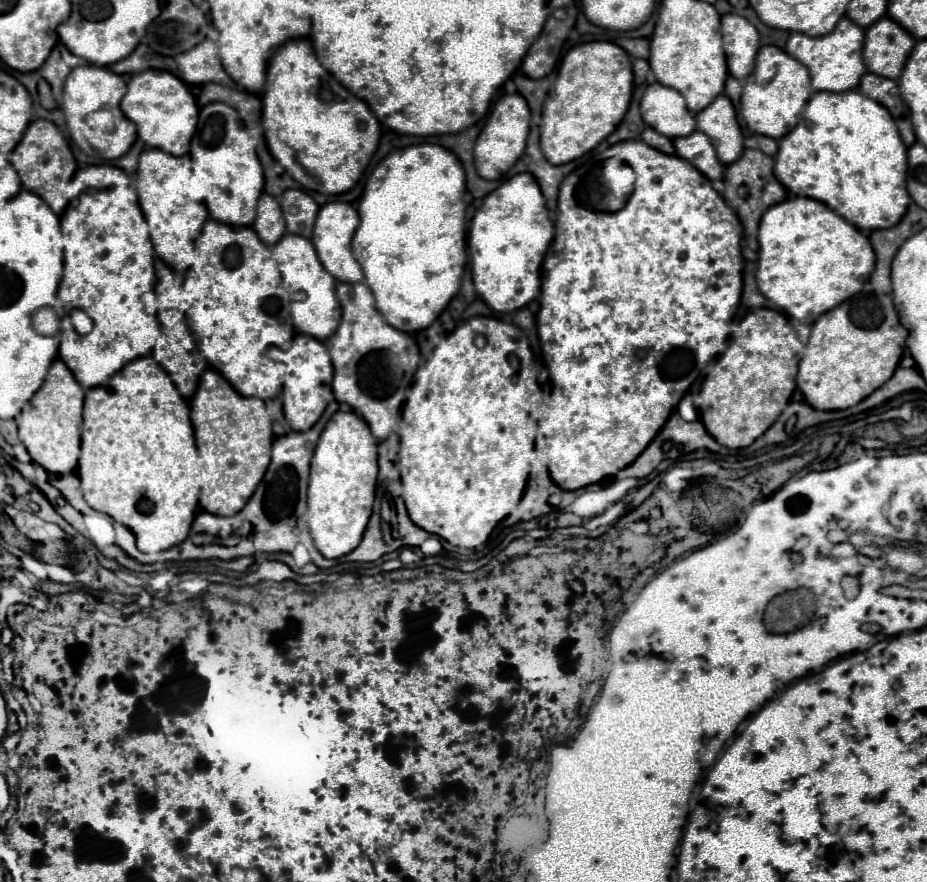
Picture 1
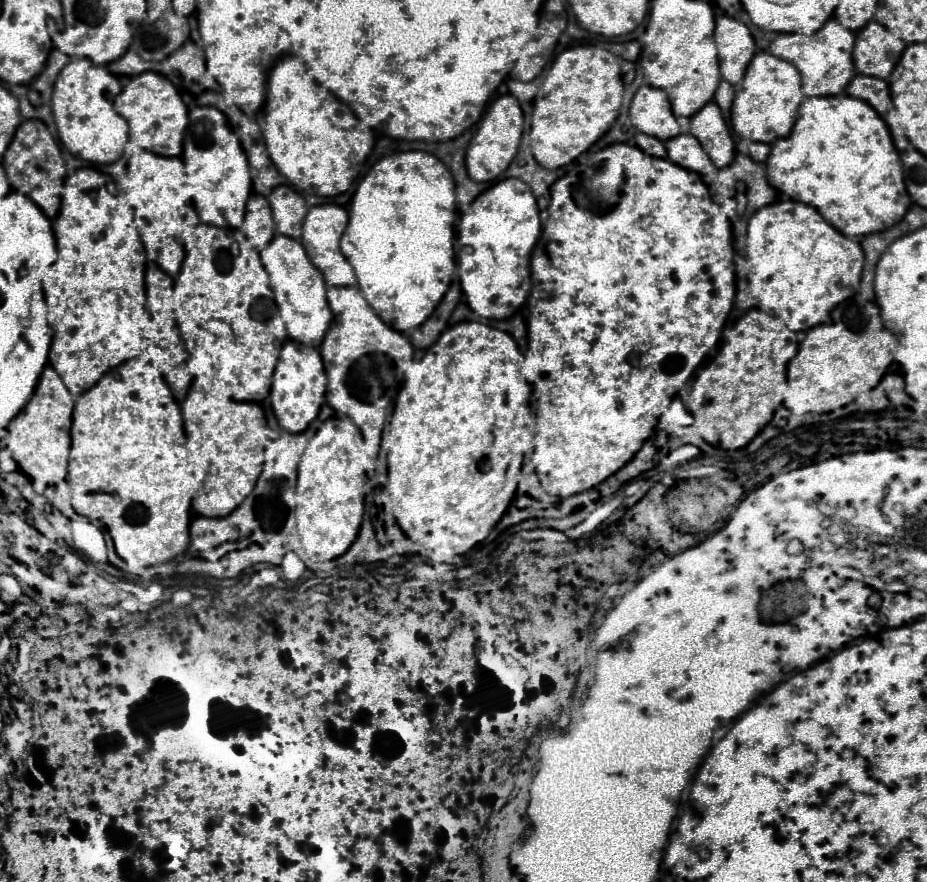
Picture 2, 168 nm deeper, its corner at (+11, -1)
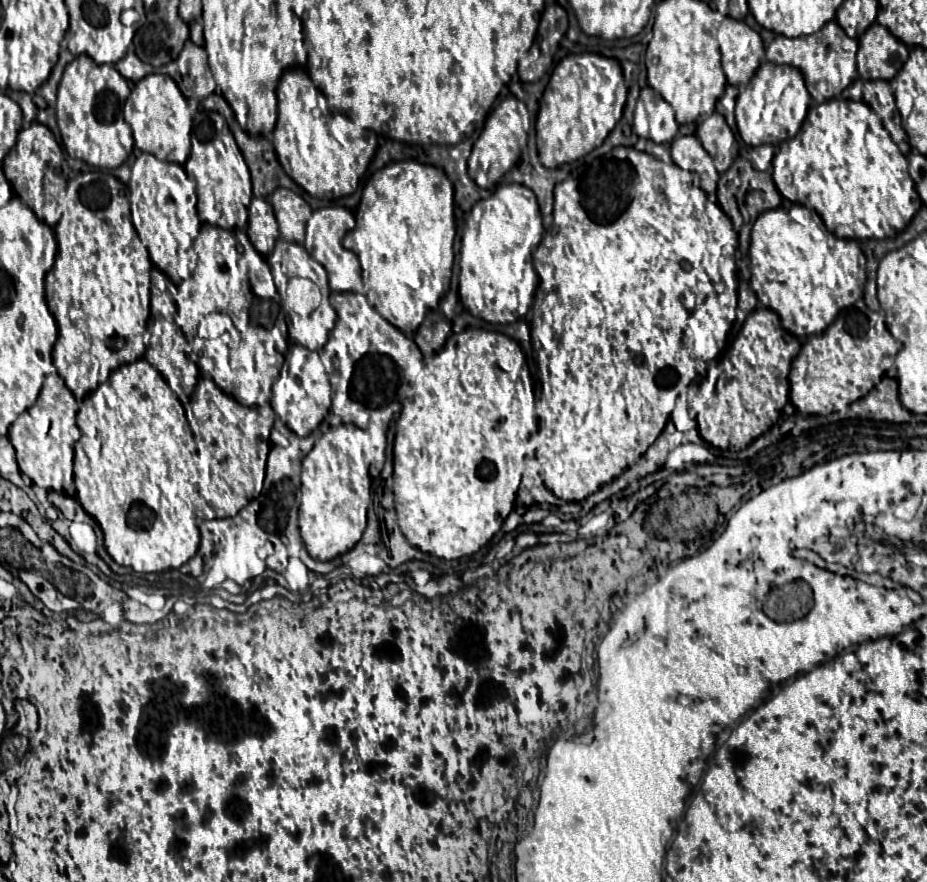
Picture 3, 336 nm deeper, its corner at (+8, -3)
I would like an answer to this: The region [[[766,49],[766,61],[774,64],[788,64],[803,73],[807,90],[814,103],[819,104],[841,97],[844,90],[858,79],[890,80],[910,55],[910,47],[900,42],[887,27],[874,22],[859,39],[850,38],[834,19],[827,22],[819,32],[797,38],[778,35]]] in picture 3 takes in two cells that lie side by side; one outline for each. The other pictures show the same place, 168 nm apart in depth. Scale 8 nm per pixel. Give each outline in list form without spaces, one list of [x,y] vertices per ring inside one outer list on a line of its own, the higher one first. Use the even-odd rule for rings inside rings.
[[[833,19],[815,34],[797,38],[778,35],[765,48],[765,60],[774,64],[788,64],[803,73],[812,101],[819,104],[841,97],[844,90],[860,79],[856,61],[858,47],[858,39],[847,36],[839,23]]]
[[[874,22],[858,39],[857,70],[862,80],[890,80],[910,55],[910,47],[900,42],[887,27]]]

